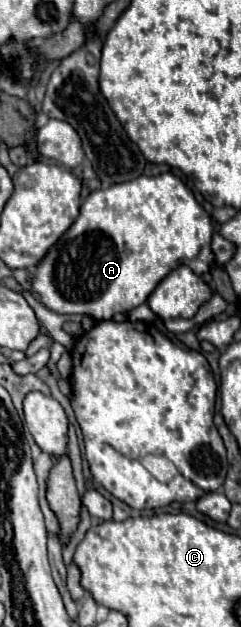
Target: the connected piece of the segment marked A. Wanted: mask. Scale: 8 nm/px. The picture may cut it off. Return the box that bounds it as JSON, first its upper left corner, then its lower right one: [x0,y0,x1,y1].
[31,173,215,321]

